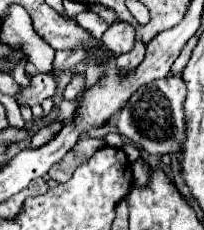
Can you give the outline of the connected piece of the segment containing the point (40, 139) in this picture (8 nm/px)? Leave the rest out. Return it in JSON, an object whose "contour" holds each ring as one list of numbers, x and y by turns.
{"contour":[[53,122,53,124,49,124,49,126,43,126,37,134,33,134,33,138,31,138,31,148,39,148,39,146,47,144,49,140,53,140,53,138,61,132,61,128,63,128,63,122]]}

